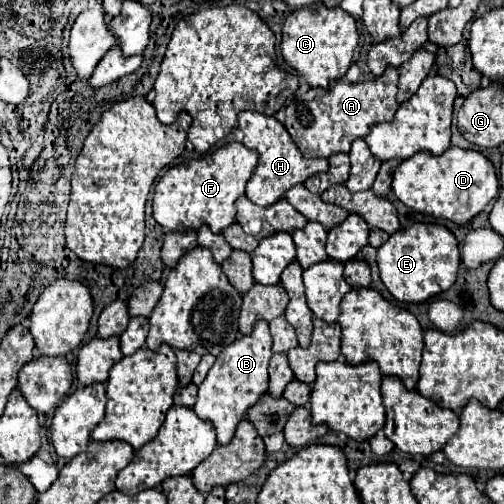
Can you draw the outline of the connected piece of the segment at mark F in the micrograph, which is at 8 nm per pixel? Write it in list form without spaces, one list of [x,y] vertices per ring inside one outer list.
[[[232,141],[200,159],[192,159],[168,169],[154,189],[152,217],[166,231],[198,231],[202,225],[208,225],[212,233],[220,233],[224,227],[236,221],[234,201],[244,193],[256,163],[258,155],[254,149]]]

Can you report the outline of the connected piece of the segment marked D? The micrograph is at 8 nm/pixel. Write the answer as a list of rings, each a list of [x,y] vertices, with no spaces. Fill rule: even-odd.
[[[450,147],[438,157],[416,153],[402,161],[394,173],[392,191],[400,203],[422,215],[442,217],[456,225],[468,225],[498,195],[498,177],[494,165],[482,153]]]

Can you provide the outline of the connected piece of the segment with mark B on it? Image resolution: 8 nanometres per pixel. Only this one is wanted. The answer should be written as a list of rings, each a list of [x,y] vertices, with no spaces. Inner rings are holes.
[[[258,321],[252,335],[236,339],[228,345],[218,357],[212,369],[208,371],[204,383],[198,387],[198,401],[194,405],[194,413],[208,421],[220,445],[228,445],[238,423],[244,419],[246,411],[268,391],[268,361],[272,357],[272,337],[266,321]]]

